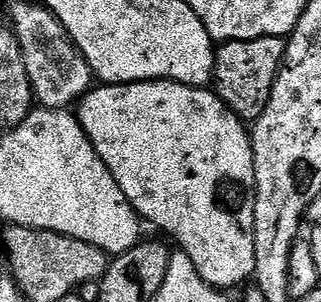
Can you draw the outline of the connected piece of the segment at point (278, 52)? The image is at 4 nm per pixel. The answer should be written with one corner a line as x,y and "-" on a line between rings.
265,36
255,40
227,40
215,51
214,78
212,88
223,102
235,112
243,122
253,122
260,118
282,60
286,57
286,40
281,36

